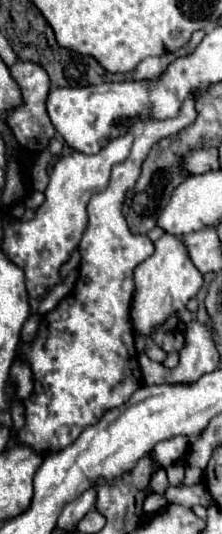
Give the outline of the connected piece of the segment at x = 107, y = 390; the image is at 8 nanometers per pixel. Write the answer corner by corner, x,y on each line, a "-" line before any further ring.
189,95
177,117
173,119
153,119
153,117
143,117
139,123
139,131
135,133
135,141
131,147
129,157
115,165
111,171
111,181
109,187
101,193
97,193
95,197
91,197
89,201
89,225
81,237
79,243
79,253
81,253
81,265
79,265
79,279
75,289
59,301
59,305
45,315
43,323
39,325
37,337
31,345
23,345
23,355
25,361
29,363
31,371
33,371
33,393
31,397
25,401
25,411
27,411
27,423
25,427
19,431
19,441
33,447
41,457
47,457
51,453
57,453
61,449
65,449
67,445
71,445
85,427
95,425
95,421
99,421
99,417
103,417
105,411
119,407
127,401
127,397
131,397
131,393
135,393
135,389
139,389
143,385
143,377
141,377
141,369
139,363
135,361
135,331
133,331
133,321
129,315
131,309
131,301
133,301
133,293
135,293
135,283
133,283
133,269
145,261
151,253
153,253
153,243
147,235
133,235
127,227
127,221
121,213
123,207
123,199
127,189
131,189
131,185
135,185
139,173
141,173
141,165
143,165
143,157
147,157
151,145
155,145
155,141
169,137
173,133
179,133
183,127
191,125
191,121
195,121
195,99
193,95

